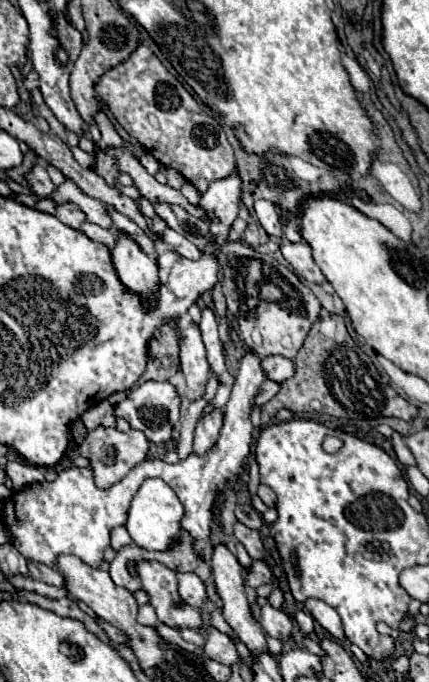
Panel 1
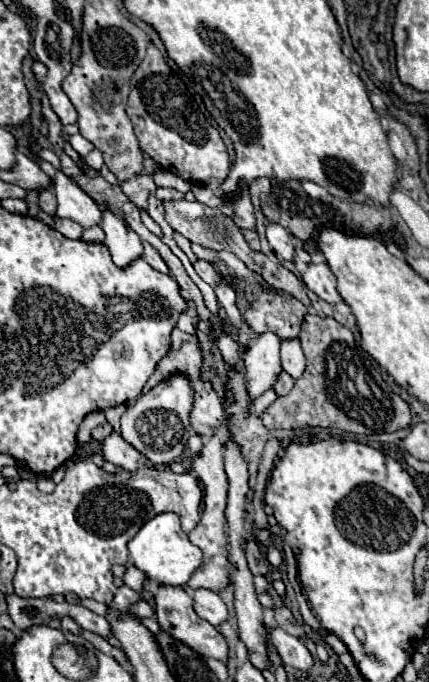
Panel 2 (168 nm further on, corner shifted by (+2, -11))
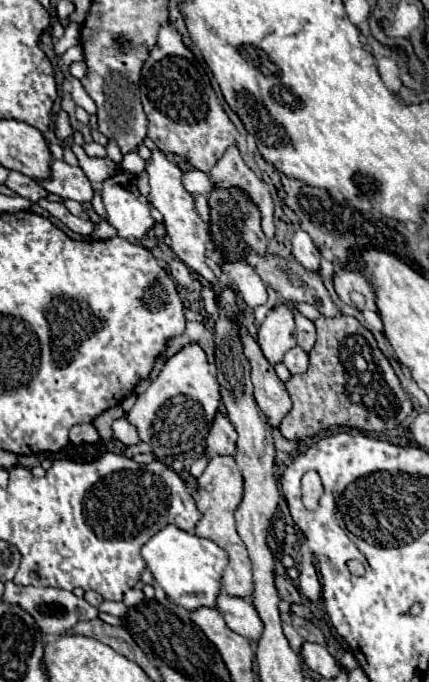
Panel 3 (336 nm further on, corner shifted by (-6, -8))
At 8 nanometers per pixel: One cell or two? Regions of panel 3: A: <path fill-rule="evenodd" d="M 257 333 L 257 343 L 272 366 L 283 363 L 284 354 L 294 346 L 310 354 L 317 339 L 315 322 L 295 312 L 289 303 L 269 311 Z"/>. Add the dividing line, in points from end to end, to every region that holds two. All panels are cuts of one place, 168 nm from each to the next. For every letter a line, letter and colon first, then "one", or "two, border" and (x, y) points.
A: two, border (294, 311), (292, 314), (297, 345)

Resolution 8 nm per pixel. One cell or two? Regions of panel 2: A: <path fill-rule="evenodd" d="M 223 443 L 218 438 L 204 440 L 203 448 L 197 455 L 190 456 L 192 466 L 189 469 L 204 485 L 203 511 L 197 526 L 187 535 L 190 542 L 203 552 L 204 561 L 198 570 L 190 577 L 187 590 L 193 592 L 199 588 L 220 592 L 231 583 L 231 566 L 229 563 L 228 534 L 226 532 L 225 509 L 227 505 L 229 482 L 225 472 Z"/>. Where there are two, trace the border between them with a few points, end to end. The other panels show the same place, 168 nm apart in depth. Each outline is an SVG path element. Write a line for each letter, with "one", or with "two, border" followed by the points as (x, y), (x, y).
A: one

